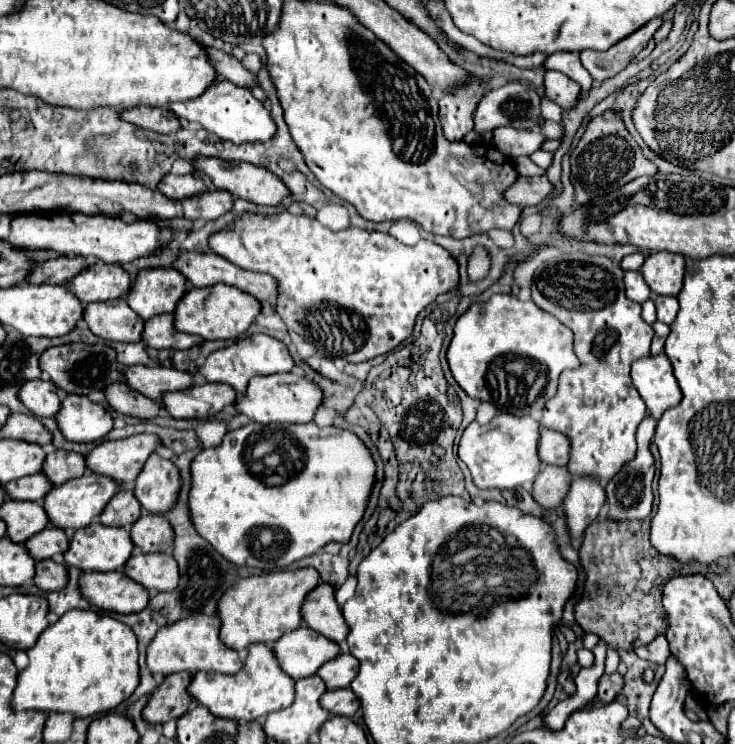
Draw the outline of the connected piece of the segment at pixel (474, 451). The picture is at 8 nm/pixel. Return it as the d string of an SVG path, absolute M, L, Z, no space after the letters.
M499 414L489 424L481 426L471 422L459 442L459 458L467 464L473 482L479 488L507 488L513 490L537 478L541 470L539 458L539 436L541 424L531 416Z

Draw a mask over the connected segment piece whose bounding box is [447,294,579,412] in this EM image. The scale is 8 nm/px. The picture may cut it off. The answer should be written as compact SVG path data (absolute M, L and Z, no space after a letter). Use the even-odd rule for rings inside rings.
M495 294L491 296L487 302L475 302L469 306L469 310L465 314L461 314L455 322L455 328L453 328L453 340L449 344L449 350L447 350L447 360L449 360L449 368L457 380L457 384L471 396L471 398L477 398L481 402L491 402L491 404L497 404L499 398L497 398L497 386L493 386L491 382L491 376L493 376L493 362L505 354L517 354L517 356L527 356L543 366L547 366L547 386L543 388L543 392L539 394L537 402L533 404L533 412L535 408L539 408L537 412L543 410L545 402L549 398L553 398L557 394L557 380L559 380L559 374L567 368L577 368L579 366L579 358L575 356L575 350L573 350L573 332L563 326L555 316L543 312L541 308L535 306L533 300L527 300L527 302L521 302L519 298L515 296L509 296L509 294Z

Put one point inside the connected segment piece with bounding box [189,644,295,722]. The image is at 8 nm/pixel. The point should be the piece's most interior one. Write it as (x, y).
(260, 687)

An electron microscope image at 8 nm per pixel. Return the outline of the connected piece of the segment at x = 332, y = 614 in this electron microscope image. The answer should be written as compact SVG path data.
M319 584L305 598L303 620L309 624L309 628L333 642L341 642L349 634L343 612L335 600L335 590L327 584Z

